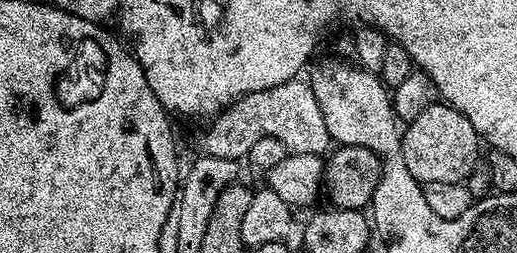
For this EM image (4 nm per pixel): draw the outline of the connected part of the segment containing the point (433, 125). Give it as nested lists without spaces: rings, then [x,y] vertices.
[[[444,101],[433,103],[419,117],[408,120],[402,137],[403,159],[418,183],[465,183],[477,167],[477,131],[463,113]]]

